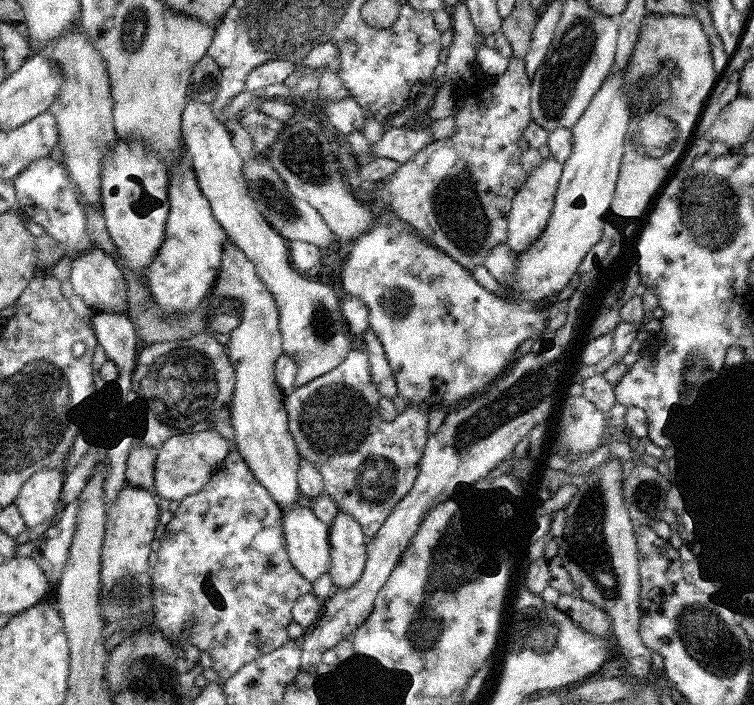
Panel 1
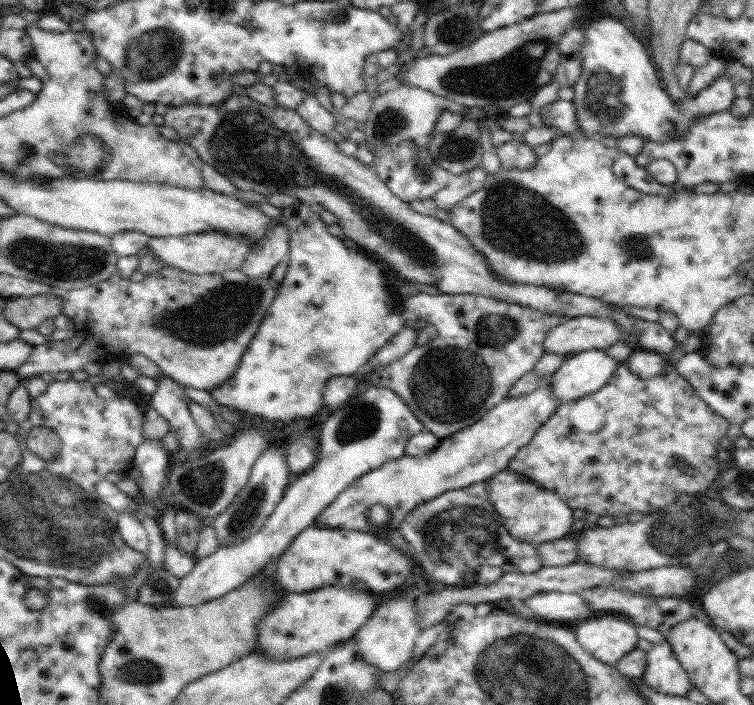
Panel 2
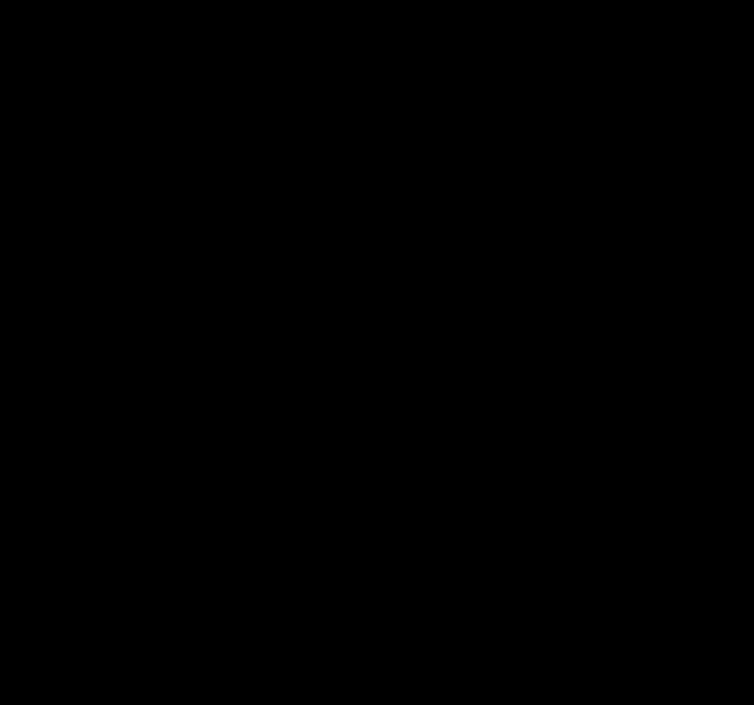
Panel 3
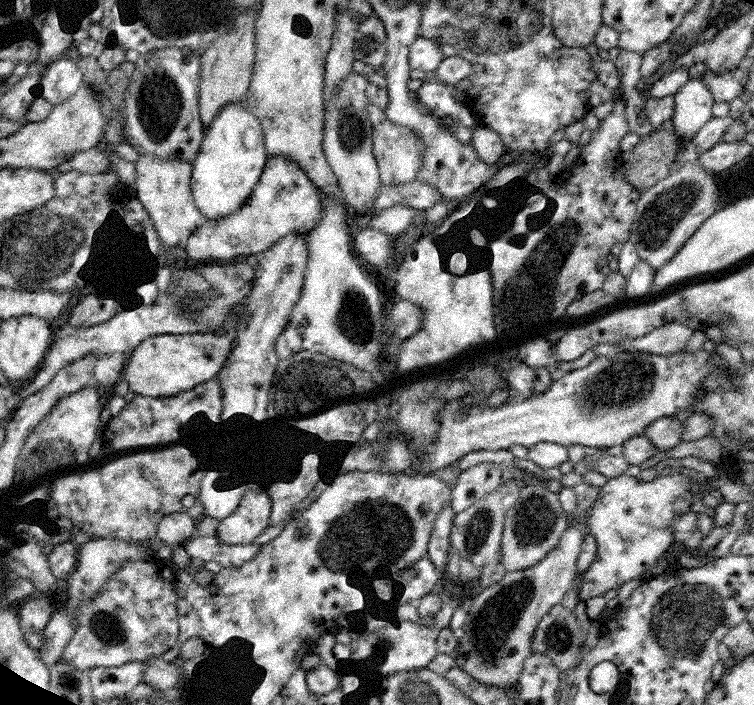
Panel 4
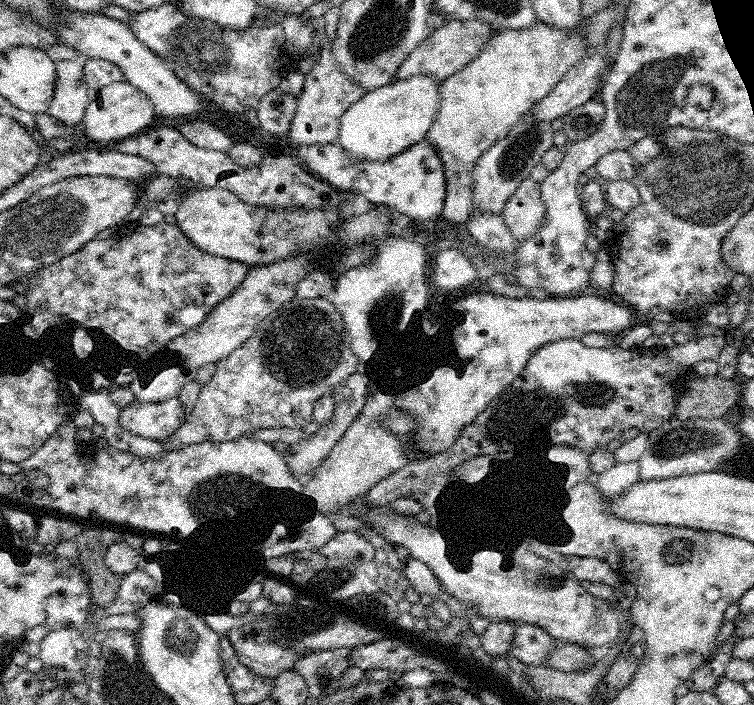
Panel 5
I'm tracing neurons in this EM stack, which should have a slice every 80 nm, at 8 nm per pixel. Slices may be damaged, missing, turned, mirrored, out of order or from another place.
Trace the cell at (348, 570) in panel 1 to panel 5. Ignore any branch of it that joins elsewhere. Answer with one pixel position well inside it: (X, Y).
(159, 421)

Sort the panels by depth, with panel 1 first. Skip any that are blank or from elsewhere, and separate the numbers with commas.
1, 2, 4, 5

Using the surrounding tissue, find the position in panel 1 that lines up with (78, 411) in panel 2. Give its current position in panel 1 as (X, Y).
(410, 53)

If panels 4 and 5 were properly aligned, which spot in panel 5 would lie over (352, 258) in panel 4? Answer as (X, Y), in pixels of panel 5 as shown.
(426, 257)

